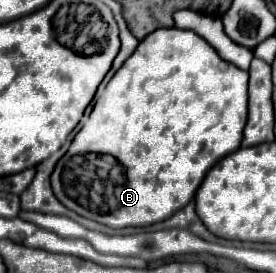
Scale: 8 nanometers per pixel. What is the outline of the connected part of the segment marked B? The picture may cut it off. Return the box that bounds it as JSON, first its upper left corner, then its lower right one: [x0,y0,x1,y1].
[52,30,248,228]

